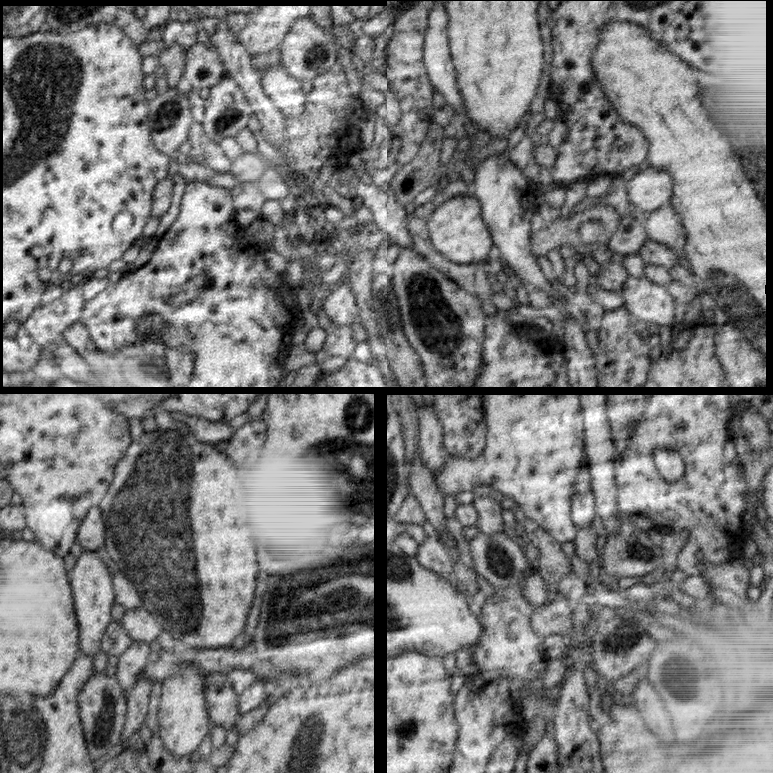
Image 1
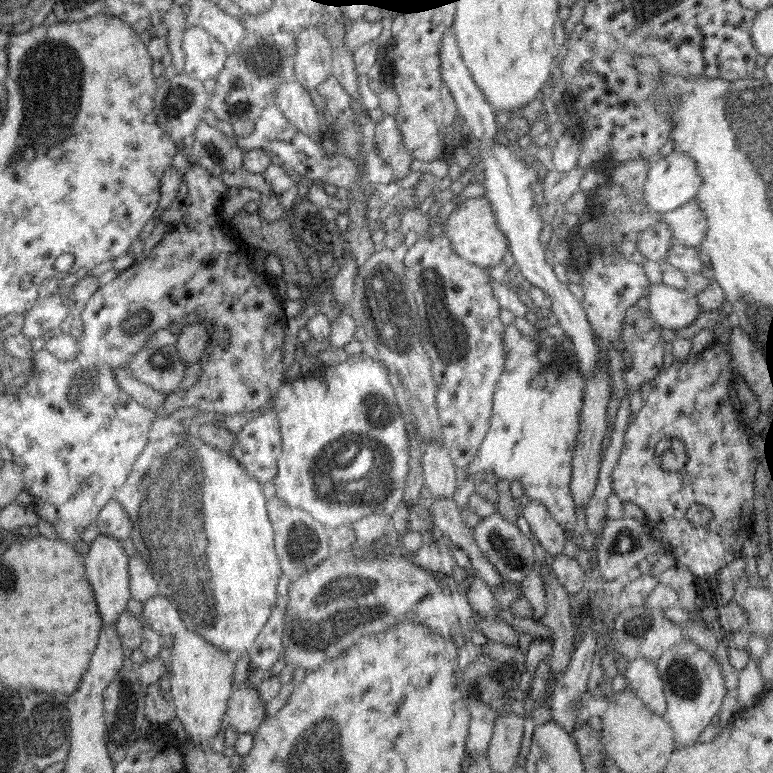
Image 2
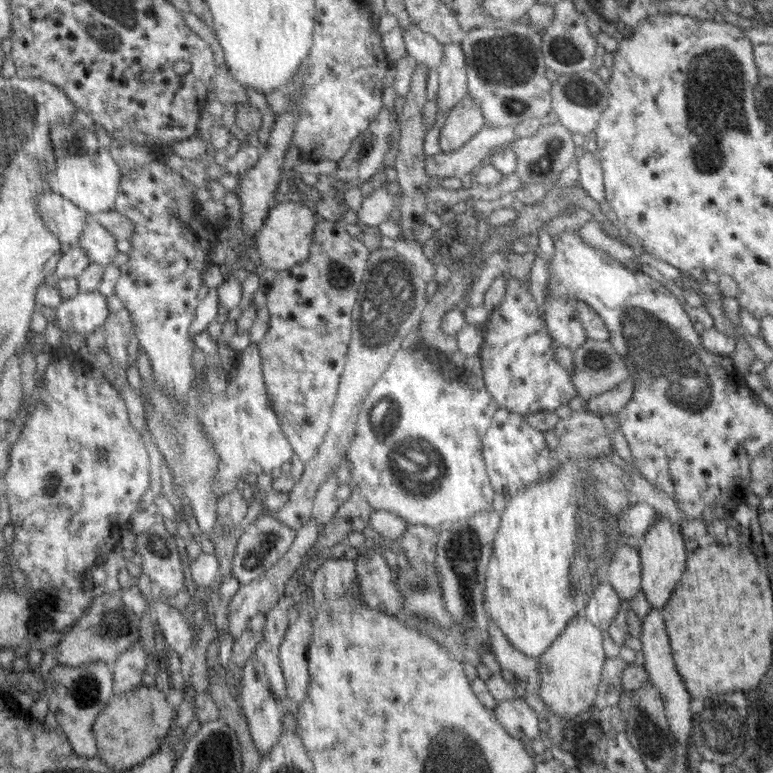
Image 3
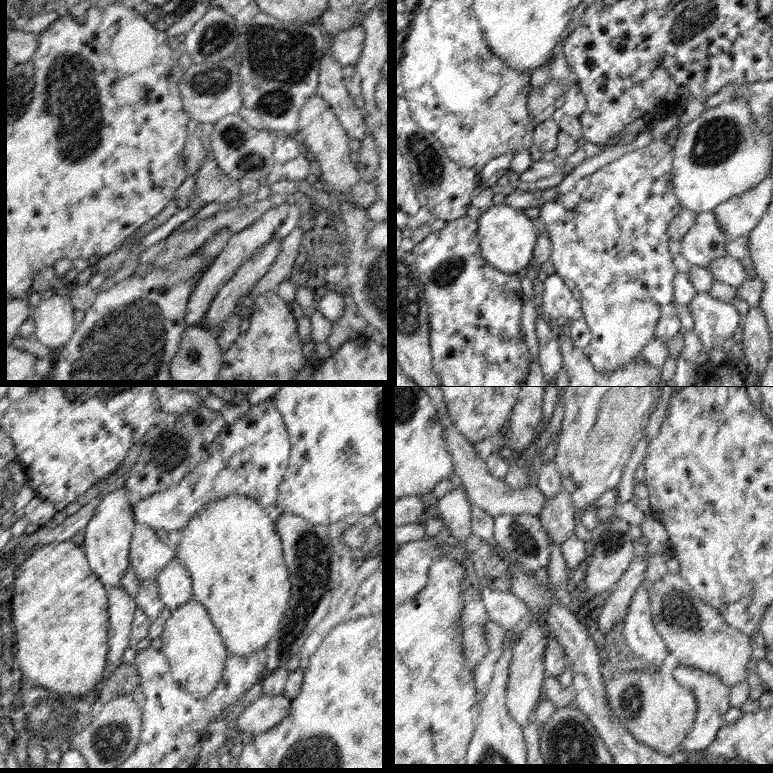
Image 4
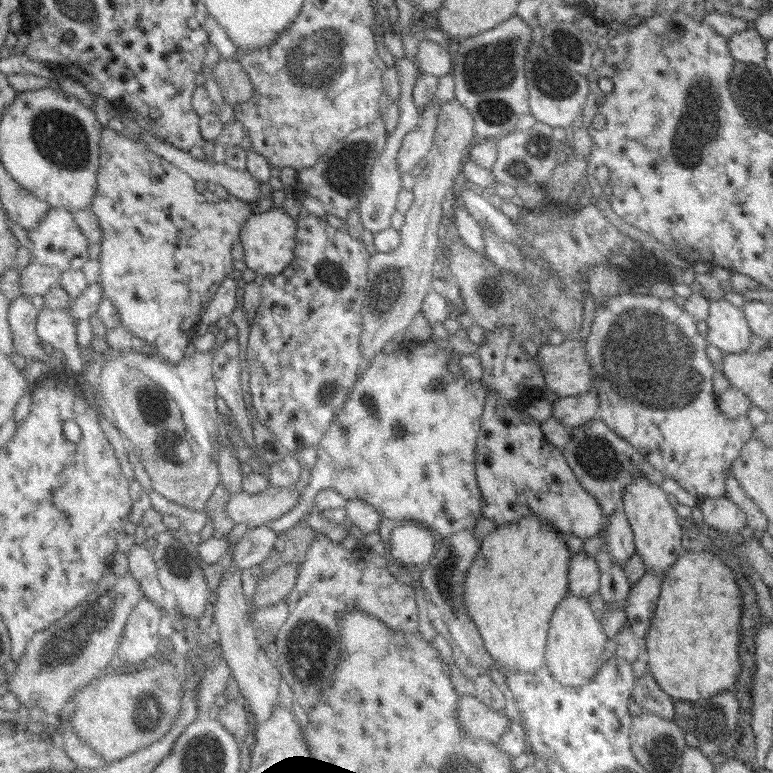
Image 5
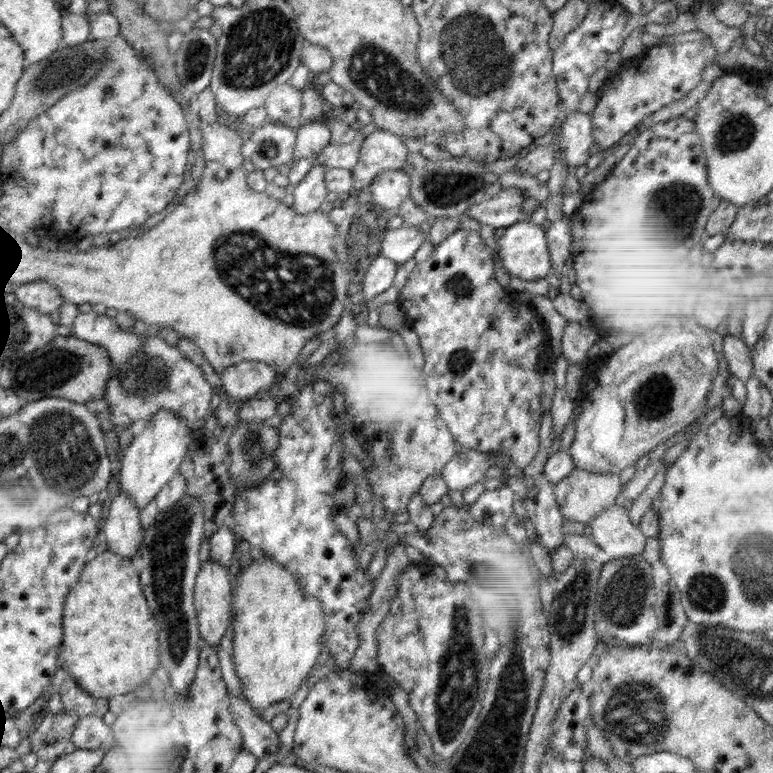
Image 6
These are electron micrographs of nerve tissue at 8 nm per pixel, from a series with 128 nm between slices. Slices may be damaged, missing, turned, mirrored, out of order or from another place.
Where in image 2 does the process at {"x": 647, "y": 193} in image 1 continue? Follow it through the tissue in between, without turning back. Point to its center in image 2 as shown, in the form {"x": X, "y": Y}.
{"x": 674, "y": 181}

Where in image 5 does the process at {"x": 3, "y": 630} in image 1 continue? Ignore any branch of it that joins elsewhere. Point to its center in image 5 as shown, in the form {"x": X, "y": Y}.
{"x": 692, "y": 642}

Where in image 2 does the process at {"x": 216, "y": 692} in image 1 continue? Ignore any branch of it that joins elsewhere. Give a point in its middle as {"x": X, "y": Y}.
{"x": 248, "y": 712}

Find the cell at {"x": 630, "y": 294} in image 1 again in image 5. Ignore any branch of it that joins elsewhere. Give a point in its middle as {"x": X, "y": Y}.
{"x": 57, "y": 327}

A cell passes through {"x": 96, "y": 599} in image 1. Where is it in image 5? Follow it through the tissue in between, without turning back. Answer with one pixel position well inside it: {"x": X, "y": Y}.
{"x": 656, "y": 527}

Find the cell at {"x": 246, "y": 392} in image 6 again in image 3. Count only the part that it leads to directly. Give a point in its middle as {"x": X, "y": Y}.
{"x": 597, "y": 366}

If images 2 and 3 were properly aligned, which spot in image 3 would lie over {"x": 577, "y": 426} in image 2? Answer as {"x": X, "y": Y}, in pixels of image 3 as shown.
{"x": 195, "y": 426}

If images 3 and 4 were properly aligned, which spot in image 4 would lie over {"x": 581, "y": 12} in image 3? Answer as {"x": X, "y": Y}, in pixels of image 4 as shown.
{"x": 197, "y": 5}

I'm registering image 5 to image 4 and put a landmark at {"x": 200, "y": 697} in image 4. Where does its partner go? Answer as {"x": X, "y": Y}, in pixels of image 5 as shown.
{"x": 567, "y": 703}

